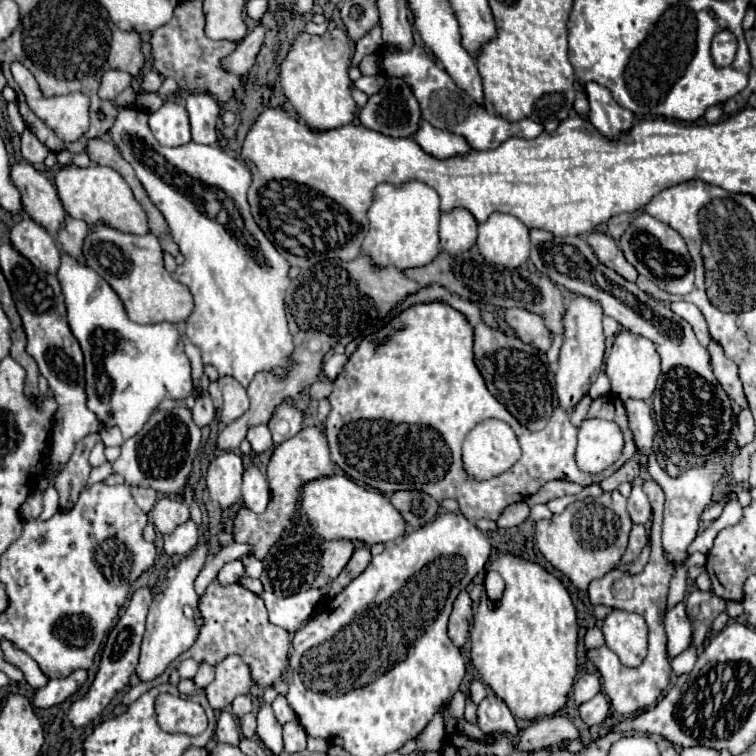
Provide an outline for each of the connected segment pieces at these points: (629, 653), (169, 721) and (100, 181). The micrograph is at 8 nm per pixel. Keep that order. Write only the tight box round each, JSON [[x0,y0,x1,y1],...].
[[603,610,647,668],[155,694,207,734],[55,166,149,236]]

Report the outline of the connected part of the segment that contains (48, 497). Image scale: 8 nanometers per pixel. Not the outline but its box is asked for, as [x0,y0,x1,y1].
[41,488,59,520]

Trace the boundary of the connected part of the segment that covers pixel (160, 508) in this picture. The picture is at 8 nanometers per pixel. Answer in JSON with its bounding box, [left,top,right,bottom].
[151,496,189,534]

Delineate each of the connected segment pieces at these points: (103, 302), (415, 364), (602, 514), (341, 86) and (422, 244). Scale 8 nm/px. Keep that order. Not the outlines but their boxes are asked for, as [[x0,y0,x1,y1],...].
[[57,252,193,438],[325,300,637,522],[535,490,633,592],[279,30,357,130],[361,182,439,270]]

